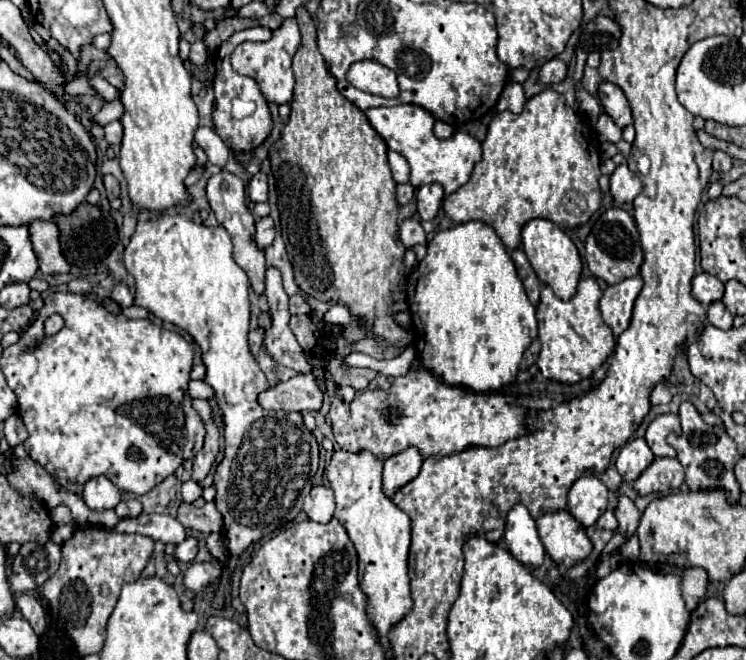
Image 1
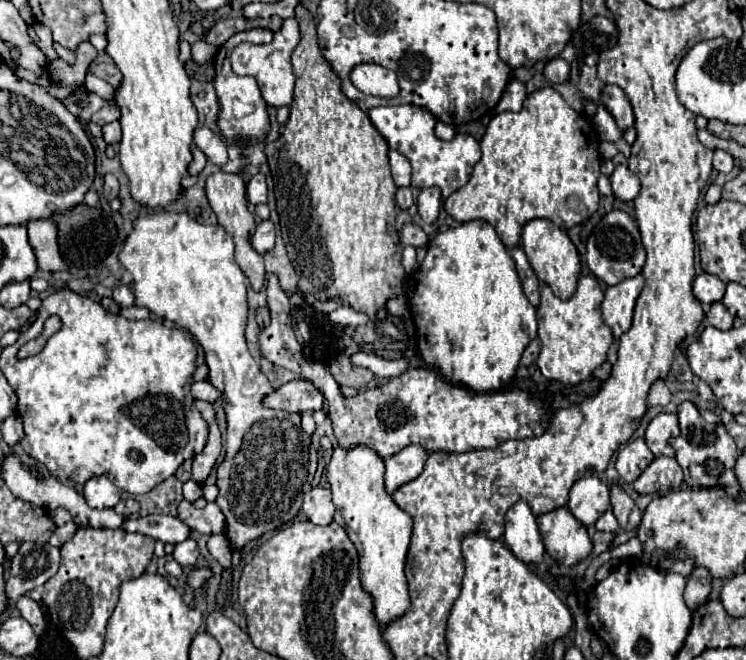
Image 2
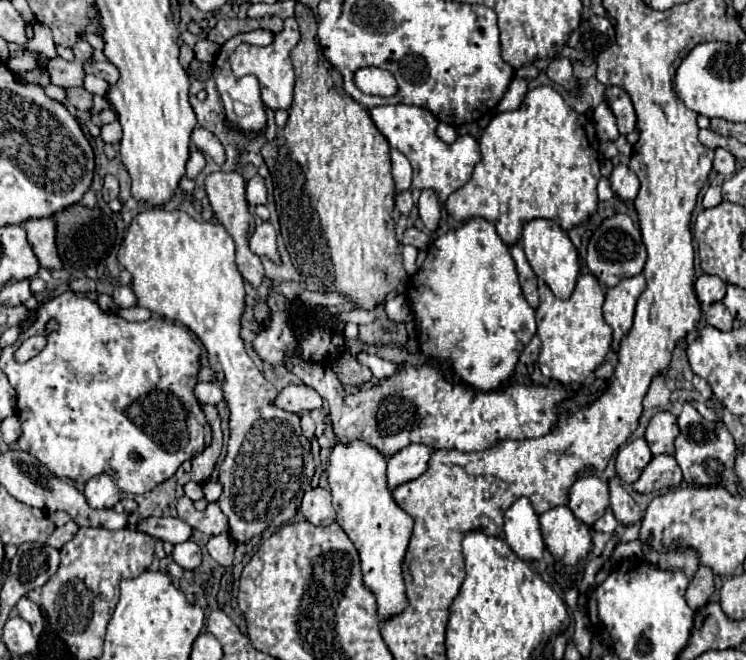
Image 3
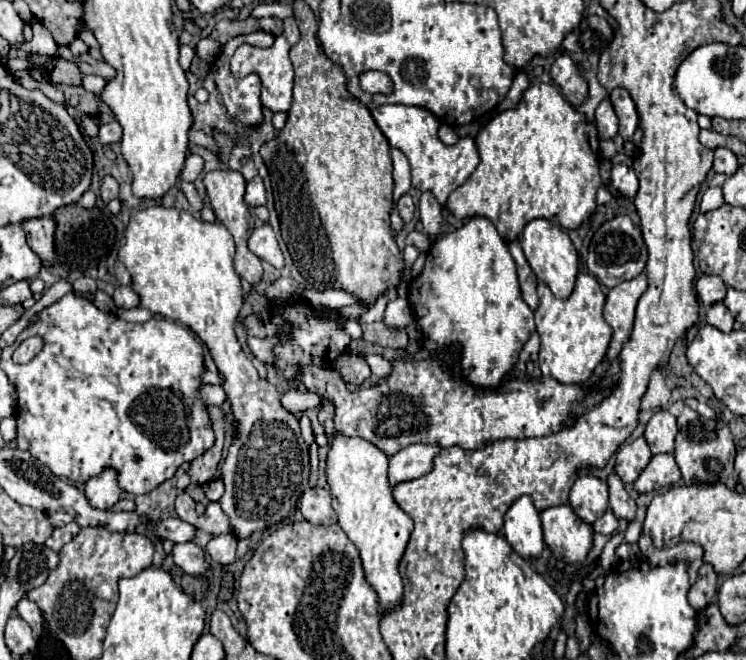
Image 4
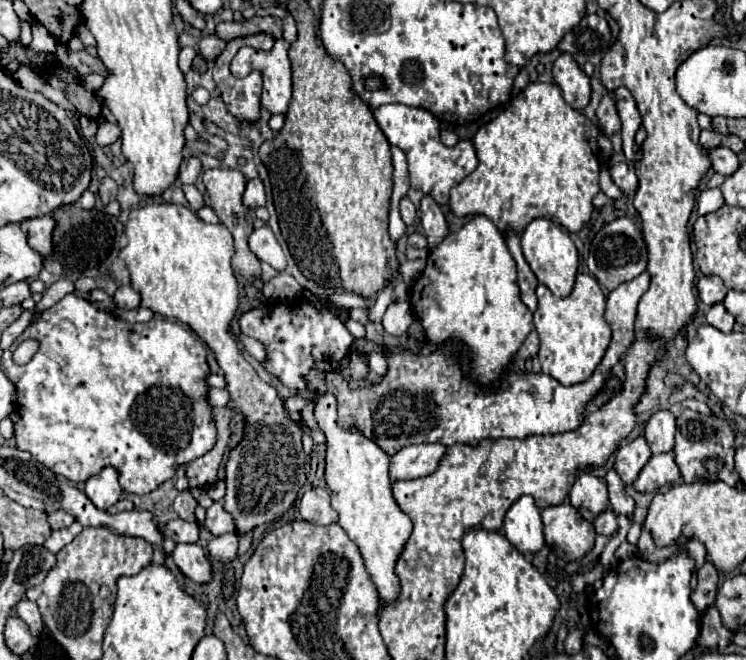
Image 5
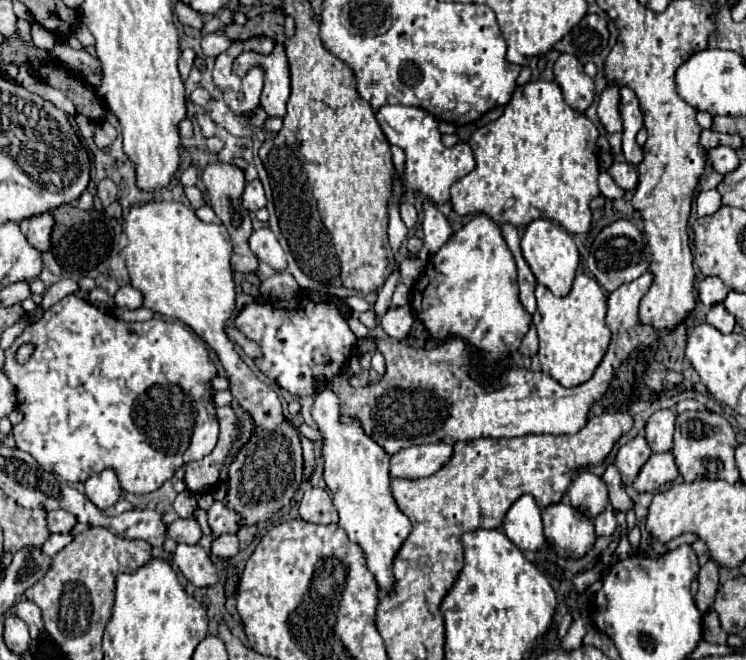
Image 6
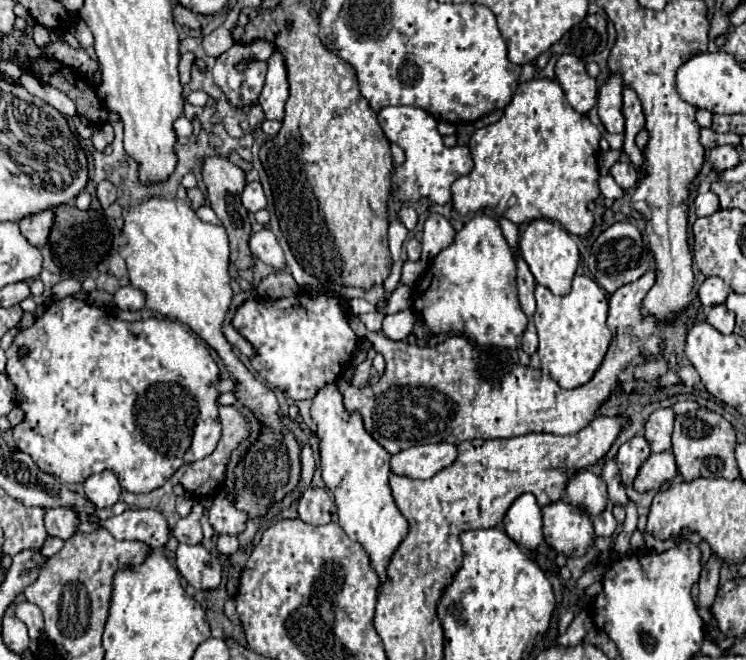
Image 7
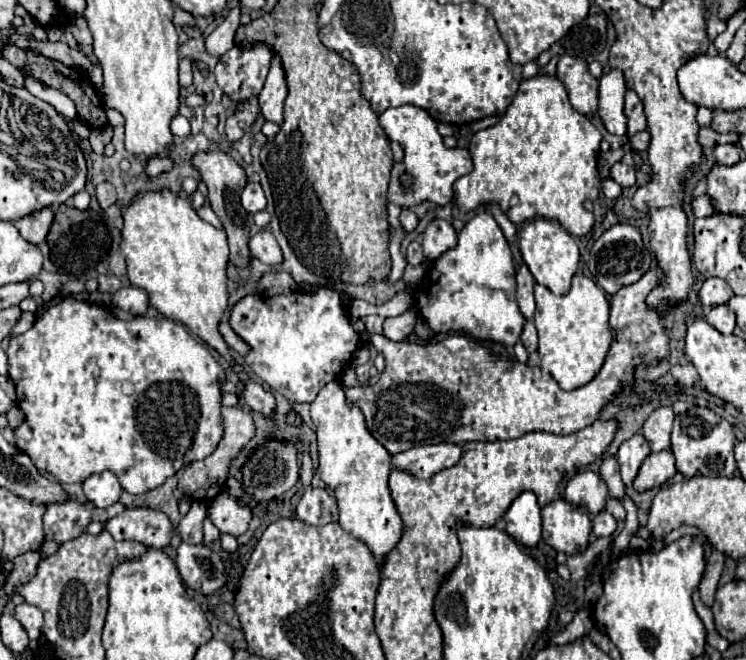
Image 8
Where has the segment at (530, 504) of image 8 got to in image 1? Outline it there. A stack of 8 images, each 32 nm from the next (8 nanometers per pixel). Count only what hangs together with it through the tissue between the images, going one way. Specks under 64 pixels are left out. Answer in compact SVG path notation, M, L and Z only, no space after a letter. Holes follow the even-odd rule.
M520 502L506 516L504 542L510 554L524 566L540 566L544 560L544 546L536 530L536 522L528 508Z

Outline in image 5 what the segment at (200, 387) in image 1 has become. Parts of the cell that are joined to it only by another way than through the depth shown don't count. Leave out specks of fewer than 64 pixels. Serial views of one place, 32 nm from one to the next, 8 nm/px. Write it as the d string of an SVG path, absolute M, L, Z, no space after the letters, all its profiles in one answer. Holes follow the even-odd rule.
M212 388L210 394L208 394L208 400L210 400L212 406L226 406L226 404L230 402L230 396L228 396L226 390L216 390L216 388Z

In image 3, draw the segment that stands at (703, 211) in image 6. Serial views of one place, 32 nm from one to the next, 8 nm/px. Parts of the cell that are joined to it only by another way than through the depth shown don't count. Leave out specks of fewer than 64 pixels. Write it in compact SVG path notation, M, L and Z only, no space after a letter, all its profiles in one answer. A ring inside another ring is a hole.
M710 186L710 188L706 190L704 198L702 198L702 206L704 206L704 208L714 208L714 206L718 206L720 202L722 202L722 198L720 198L720 186Z

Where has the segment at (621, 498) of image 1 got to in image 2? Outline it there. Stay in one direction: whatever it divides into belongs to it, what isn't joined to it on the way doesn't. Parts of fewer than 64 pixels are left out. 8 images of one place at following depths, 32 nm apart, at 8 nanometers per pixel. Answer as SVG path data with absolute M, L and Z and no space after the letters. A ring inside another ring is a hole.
M616 482L610 486L610 504L612 512L620 522L620 528L632 530L642 520L642 510L636 506L636 502L622 490L622 486Z

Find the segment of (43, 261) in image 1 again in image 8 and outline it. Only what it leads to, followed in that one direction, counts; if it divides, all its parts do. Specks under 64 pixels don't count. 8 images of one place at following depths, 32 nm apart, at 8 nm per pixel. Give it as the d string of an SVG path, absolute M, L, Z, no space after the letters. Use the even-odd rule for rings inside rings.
M48 206L48 208L42 208L42 210L36 210L20 220L14 222L14 226L18 228L18 232L32 244L40 244L46 240L46 234L50 230L50 224L54 220L54 208Z

